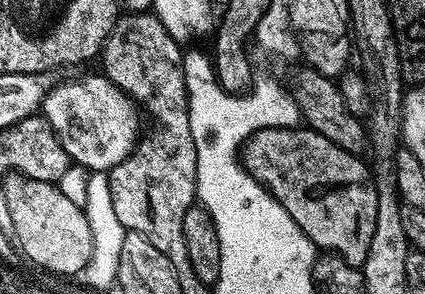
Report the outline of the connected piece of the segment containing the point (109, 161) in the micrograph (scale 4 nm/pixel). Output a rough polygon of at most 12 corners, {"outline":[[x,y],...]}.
{"outline":[[105,75],[48,89],[41,113],[74,164],[110,171],[140,110]]}

